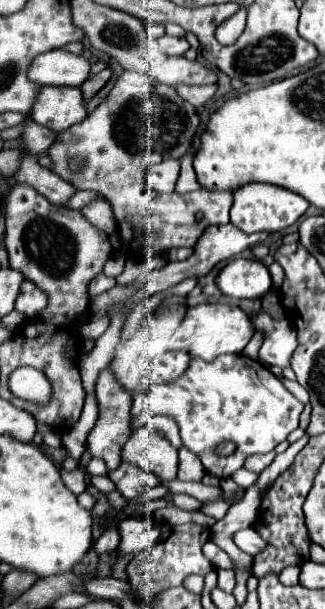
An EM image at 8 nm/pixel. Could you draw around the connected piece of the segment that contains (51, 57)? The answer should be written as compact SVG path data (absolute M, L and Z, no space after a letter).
M50 50L38 54L28 66L28 78L40 86L80 86L90 72L84 56L66 50Z

